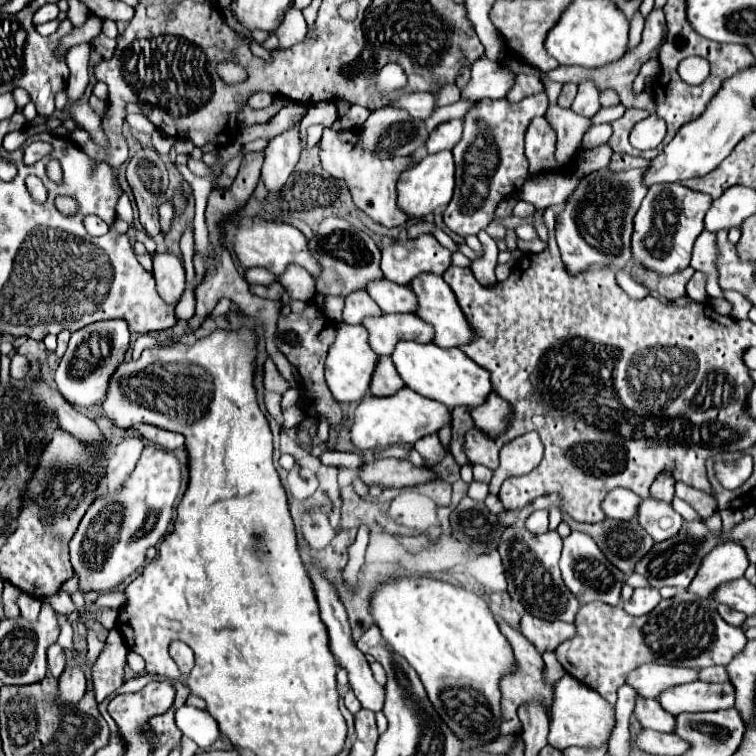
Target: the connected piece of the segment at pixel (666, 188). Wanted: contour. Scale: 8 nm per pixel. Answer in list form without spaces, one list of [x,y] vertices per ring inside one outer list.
[[[681,183],[653,185],[647,191],[637,215],[633,231],[633,259],[651,271],[661,275],[677,273],[689,267],[693,243],[703,231],[703,217],[711,207],[713,199],[707,193],[691,191]]]

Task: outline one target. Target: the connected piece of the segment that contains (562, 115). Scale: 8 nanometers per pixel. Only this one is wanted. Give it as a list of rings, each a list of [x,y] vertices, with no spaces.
[[[549,105],[545,117],[549,125],[557,131],[557,161],[567,163],[577,155],[581,147],[581,137],[591,127],[591,119],[571,113],[571,109],[563,109],[559,105]]]

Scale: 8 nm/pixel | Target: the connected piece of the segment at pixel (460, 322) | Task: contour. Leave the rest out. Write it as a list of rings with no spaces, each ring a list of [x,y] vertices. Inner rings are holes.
[[[423,273],[419,277],[415,277],[417,281],[411,283],[411,289],[415,291],[417,299],[419,299],[419,309],[417,315],[427,321],[429,325],[435,327],[435,345],[439,347],[461,347],[467,345],[475,339],[475,333],[465,317],[465,313],[461,311],[457,297],[453,293],[453,289],[443,281],[443,277],[439,275],[431,275],[431,273]]]

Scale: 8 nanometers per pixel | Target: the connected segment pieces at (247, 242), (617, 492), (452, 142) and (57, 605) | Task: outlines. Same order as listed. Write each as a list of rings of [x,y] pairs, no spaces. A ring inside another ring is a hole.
[[[253,219],[251,227],[237,225],[233,249],[235,249],[243,267],[247,267],[247,269],[249,267],[263,267],[263,269],[271,271],[275,277],[281,277],[291,263],[305,267],[313,277],[317,277],[321,273],[319,261],[313,257],[313,253],[307,247],[307,237],[299,229],[295,229],[293,225],[273,223],[273,221],[263,221],[263,219]]]
[[[613,489],[609,497],[603,501],[603,511],[611,519],[623,519],[629,521],[637,517],[637,509],[641,505],[641,497],[631,493],[629,489]]]
[[[451,119],[447,123],[441,123],[435,127],[427,139],[427,151],[429,153],[439,153],[445,149],[453,149],[463,133],[463,121],[461,119]]]
[[[65,591],[55,593],[55,597],[49,597],[45,603],[49,603],[49,605],[51,605],[57,613],[61,613],[61,615],[69,615],[69,613],[73,613],[73,611],[79,611],[77,605],[73,603],[71,595],[67,595]]]

